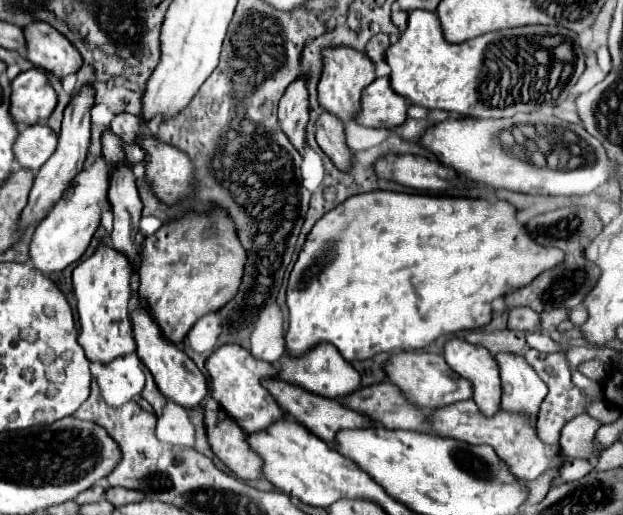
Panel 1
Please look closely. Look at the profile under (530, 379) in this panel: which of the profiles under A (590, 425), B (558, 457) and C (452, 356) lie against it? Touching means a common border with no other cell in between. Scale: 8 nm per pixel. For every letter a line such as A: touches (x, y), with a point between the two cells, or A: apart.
A: apart
B: touches (518, 410)
C: touches (500, 379)

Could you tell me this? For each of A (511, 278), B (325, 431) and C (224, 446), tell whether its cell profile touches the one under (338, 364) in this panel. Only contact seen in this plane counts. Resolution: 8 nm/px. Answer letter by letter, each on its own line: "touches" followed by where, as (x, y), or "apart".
A: touches (317, 347)
B: touches (307, 390)
C: apart

